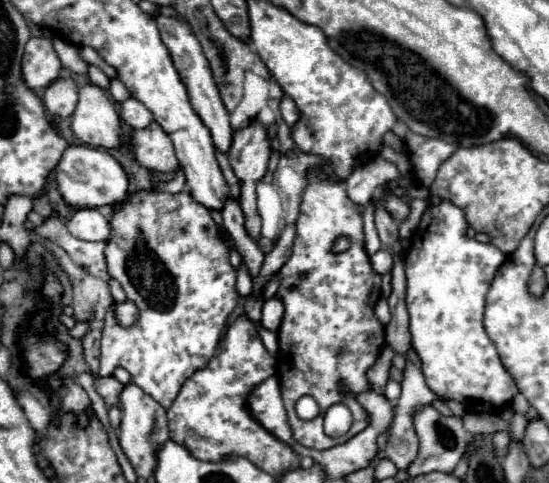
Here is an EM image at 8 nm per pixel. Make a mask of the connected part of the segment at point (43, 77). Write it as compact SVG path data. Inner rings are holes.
M32 37L26 43L26 51L22 57L22 77L30 89L48 87L58 79L60 59L54 51L52 39L48 37Z

